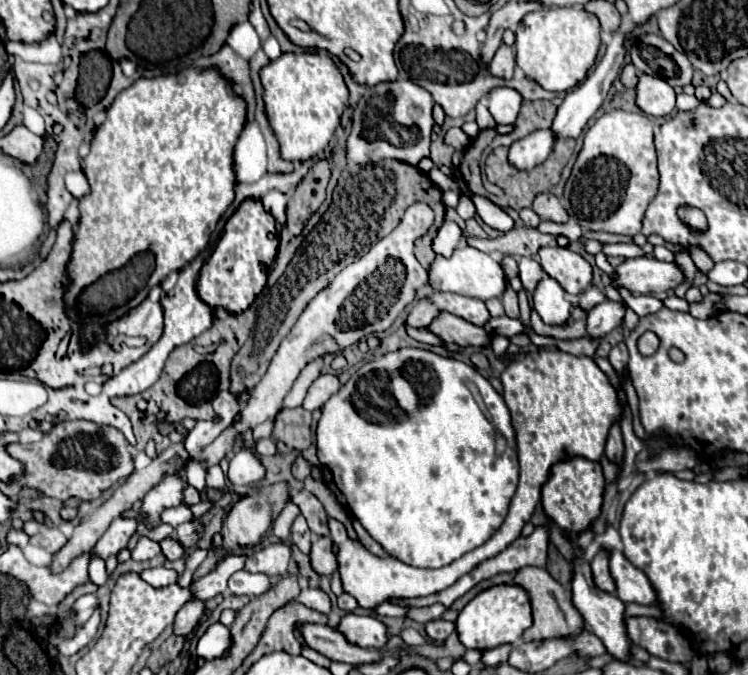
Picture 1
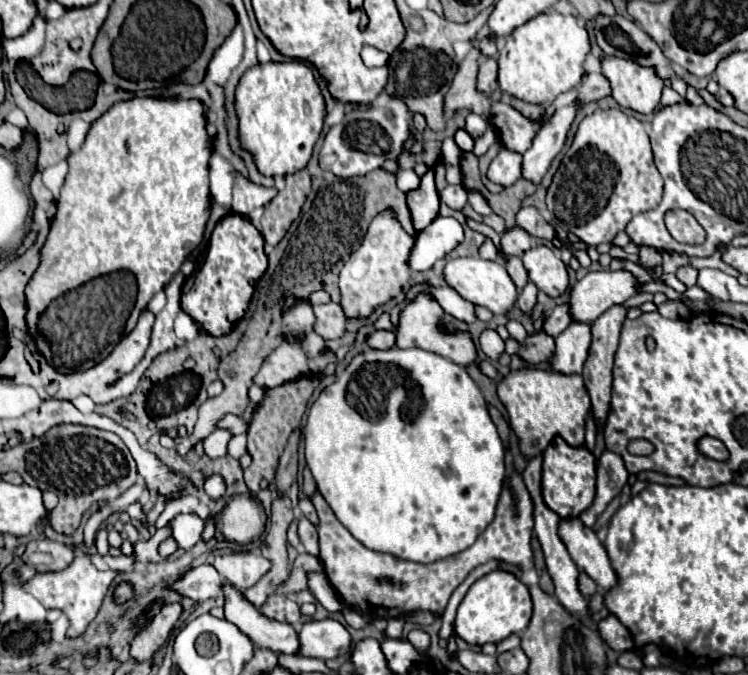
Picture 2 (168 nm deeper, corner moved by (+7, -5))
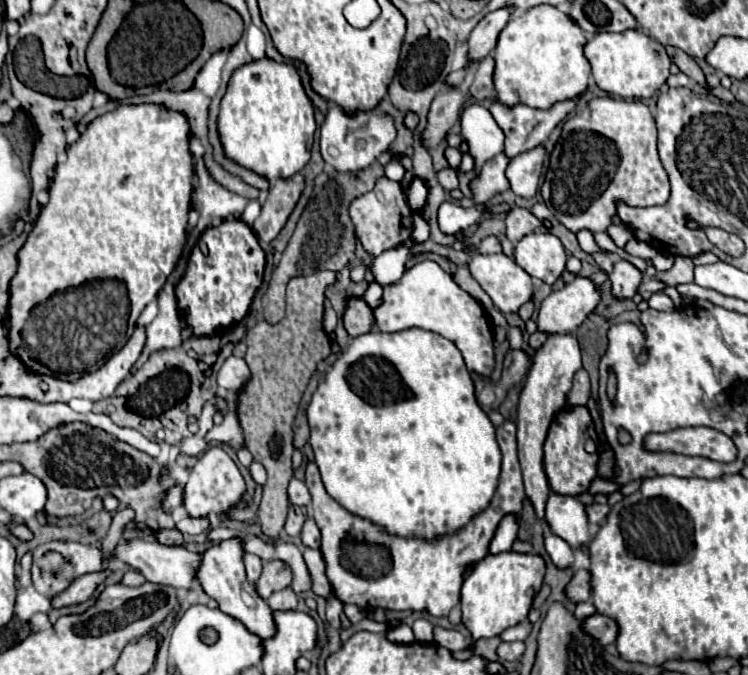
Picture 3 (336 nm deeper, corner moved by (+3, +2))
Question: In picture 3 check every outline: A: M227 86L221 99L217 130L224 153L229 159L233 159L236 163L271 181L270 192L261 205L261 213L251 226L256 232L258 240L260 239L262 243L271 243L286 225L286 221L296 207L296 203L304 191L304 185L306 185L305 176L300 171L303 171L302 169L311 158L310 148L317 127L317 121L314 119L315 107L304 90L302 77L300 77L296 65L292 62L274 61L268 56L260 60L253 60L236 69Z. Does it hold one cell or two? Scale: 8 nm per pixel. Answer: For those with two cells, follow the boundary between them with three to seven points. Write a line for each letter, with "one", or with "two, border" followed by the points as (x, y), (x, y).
A: two, border (299, 172), (295, 172), (286, 178), (278, 177), (270, 180)

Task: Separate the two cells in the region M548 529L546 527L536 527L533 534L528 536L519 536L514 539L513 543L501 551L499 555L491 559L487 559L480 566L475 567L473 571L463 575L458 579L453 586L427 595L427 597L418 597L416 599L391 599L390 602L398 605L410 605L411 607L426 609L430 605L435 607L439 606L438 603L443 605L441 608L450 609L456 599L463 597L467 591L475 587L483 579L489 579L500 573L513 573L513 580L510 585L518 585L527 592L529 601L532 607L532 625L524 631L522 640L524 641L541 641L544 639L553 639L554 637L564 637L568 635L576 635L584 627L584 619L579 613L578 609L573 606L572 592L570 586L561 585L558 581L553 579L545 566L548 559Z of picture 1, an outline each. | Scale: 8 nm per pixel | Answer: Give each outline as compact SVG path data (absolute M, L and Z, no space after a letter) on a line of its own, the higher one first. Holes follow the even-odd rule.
M544 526L536 527L533 530L533 534L528 536L519 536L517 539L514 539L513 543L511 543L509 547L506 547L504 551L501 551L499 555L491 559L487 559L487 561L484 563L480 563L480 566L475 567L475 569L468 574L463 575L463 577L458 579L453 586L444 589L443 591L427 595L427 597L418 597L416 599L405 600L391 599L390 602L398 605L410 605L414 608L419 607L424 610L430 605L437 607L439 606L438 603L441 603L441 605L443 605L441 608L450 609L451 605L453 605L456 599L463 597L467 591L470 591L472 587L475 587L478 583L483 581L483 579L489 579L490 577L494 577L500 573L517 572L520 571L522 567L533 566L544 568L548 559L548 546L548 529Z
M522 567L520 571L514 572L514 576L510 585L515 584L525 589L532 607L532 625L524 631L522 640L541 641L576 635L585 627L581 613L573 606L570 586L564 586L555 581L545 567Z

